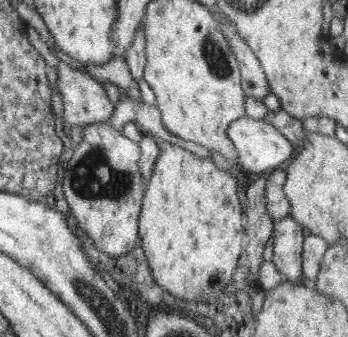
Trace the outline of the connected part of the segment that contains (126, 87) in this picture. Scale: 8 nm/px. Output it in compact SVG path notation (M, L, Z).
M125 56L112 57L106 64L84 64L87 69L87 74L94 78L101 85L114 84L120 87L127 96L132 96L132 99L142 101L139 92L139 84L132 77L131 68L125 60Z

